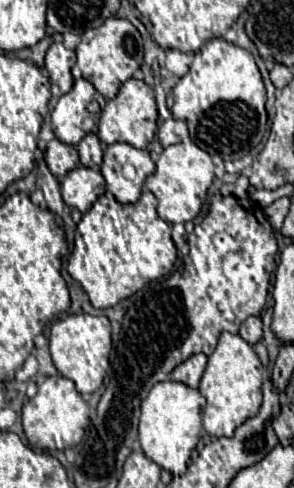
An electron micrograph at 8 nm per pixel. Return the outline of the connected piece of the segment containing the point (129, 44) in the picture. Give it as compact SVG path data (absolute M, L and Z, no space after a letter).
M109 17L101 27L89 29L83 33L81 43L75 49L77 53L77 65L83 73L83 77L95 85L95 89L107 97L113 99L117 95L117 89L123 81L131 79L133 73L143 63L143 39L139 31L133 27L131 21Z

